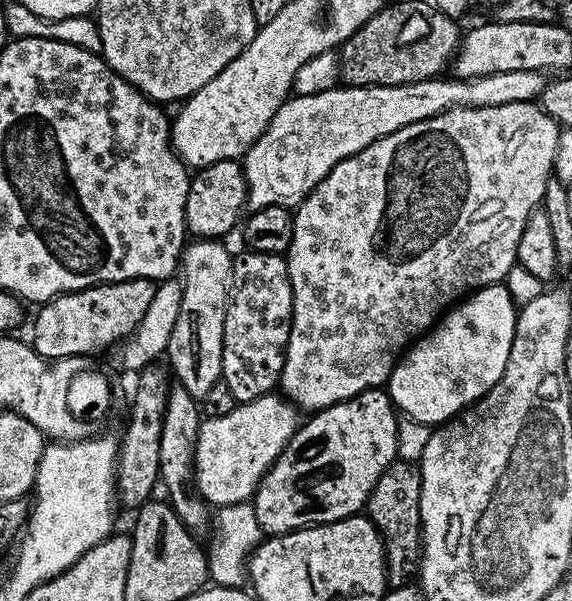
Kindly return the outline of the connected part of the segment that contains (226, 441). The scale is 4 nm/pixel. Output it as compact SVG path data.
M278 392L265 394L263 398L251 402L237 403L234 410L228 412L228 416L203 417L194 453L194 480L198 483L198 491L214 508L251 501L260 480L266 475L270 465L278 459L284 447L290 443L290 438L299 425L300 414L294 403Z

